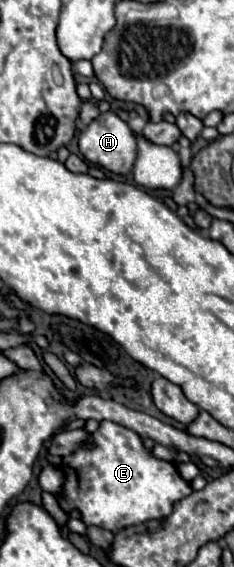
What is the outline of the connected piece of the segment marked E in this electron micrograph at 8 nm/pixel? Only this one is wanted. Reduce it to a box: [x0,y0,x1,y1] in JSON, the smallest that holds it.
[56,421,192,533]

